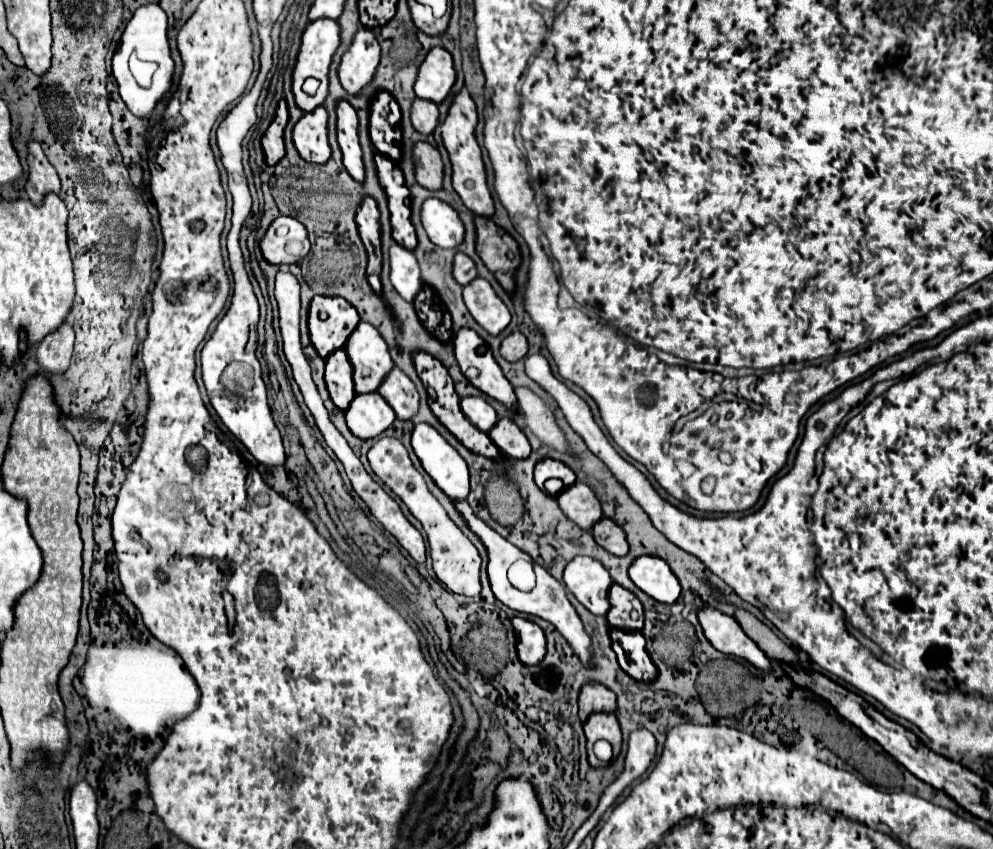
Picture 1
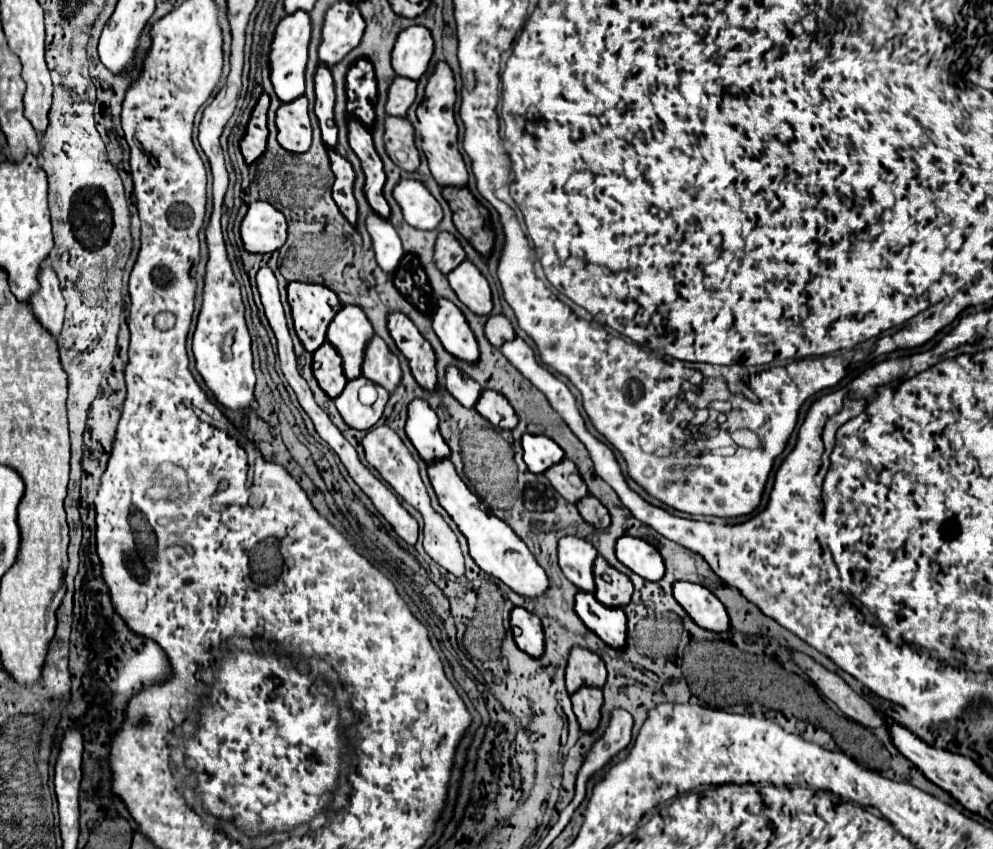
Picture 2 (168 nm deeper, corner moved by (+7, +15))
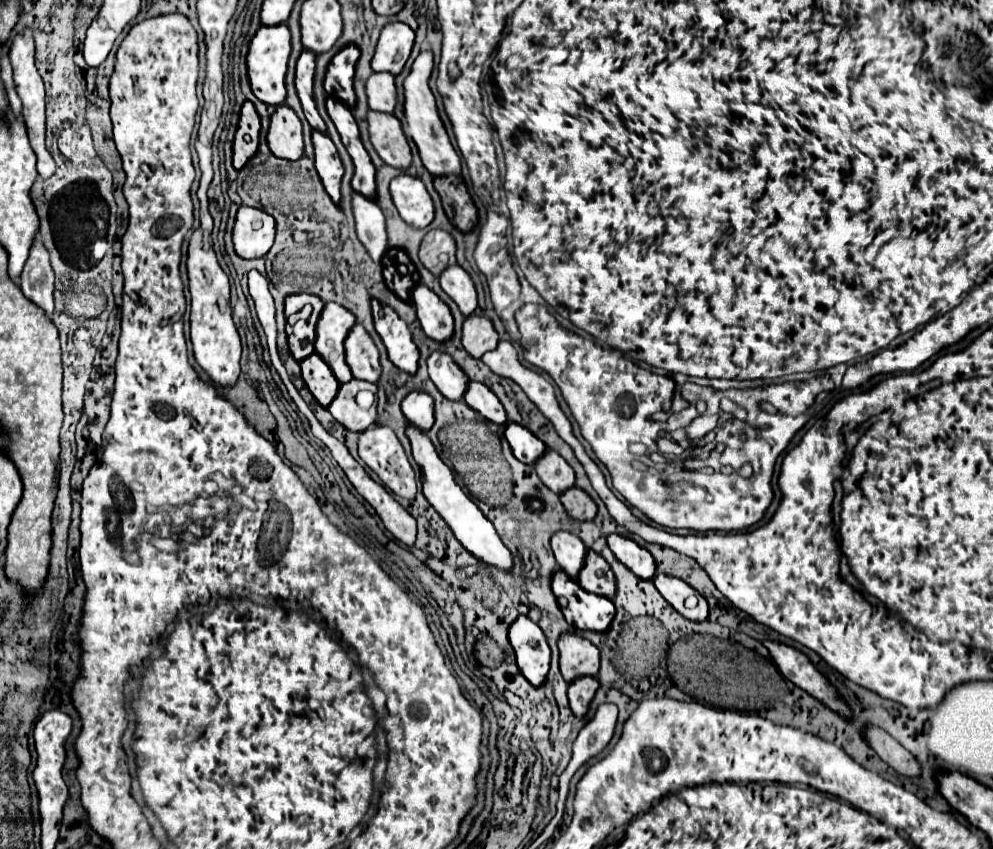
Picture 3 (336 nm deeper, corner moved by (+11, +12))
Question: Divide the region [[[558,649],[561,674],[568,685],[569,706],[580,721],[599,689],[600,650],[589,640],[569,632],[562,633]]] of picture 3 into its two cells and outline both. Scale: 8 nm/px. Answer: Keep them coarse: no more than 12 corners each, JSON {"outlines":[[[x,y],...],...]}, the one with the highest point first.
{"outlines":[[[575,633],[558,640],[566,684],[597,677],[600,650]],[[597,677],[567,684],[569,706],[577,721],[599,689]]]}

